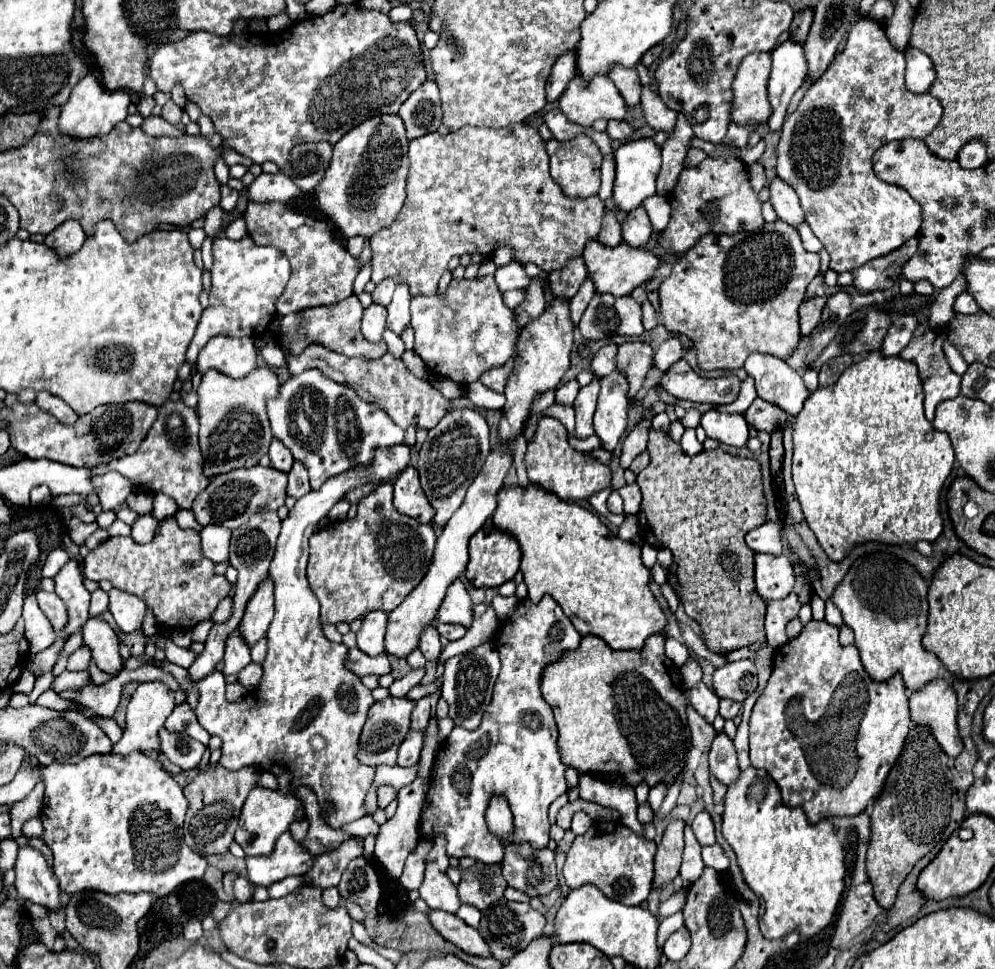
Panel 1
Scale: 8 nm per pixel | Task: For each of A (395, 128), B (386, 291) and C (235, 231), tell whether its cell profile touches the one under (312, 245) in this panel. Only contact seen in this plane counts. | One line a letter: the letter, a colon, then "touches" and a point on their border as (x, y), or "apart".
A: touches (338, 232)
B: apart
C: touches (245, 224)

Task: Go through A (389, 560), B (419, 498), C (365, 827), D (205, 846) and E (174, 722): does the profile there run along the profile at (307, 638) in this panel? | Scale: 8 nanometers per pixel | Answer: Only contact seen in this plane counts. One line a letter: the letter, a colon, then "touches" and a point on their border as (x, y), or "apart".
A: touches (307, 579)
B: touches (402, 471)
C: touches (352, 821)
D: touches (241, 767)
E: touches (200, 723)

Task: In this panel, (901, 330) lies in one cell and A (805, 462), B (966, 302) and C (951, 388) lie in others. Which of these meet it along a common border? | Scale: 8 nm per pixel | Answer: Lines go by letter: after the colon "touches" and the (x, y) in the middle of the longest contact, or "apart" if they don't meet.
A: touches (887, 355)
B: apart
C: touches (910, 339)

